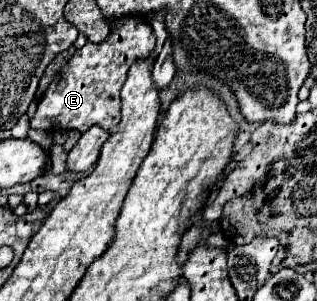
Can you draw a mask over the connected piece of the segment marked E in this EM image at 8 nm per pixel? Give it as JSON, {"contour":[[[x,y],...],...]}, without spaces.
{"contour":[[[127,17],[121,27],[113,27],[109,37],[103,43],[85,43],[85,47],[77,49],[73,53],[73,57],[57,71],[55,79],[51,81],[49,89],[45,91],[45,95],[41,97],[41,101],[37,105],[35,117],[31,119],[31,127],[33,129],[43,129],[47,133],[71,131],[71,129],[77,129],[77,131],[83,133],[91,125],[99,125],[101,129],[111,131],[119,123],[119,119],[121,119],[121,99],[119,99],[119,93],[121,93],[123,81],[127,77],[127,69],[135,61],[145,59],[151,53],[153,47],[155,47],[155,33],[153,33],[151,25],[145,23],[145,21],[137,21],[135,17]]]}

